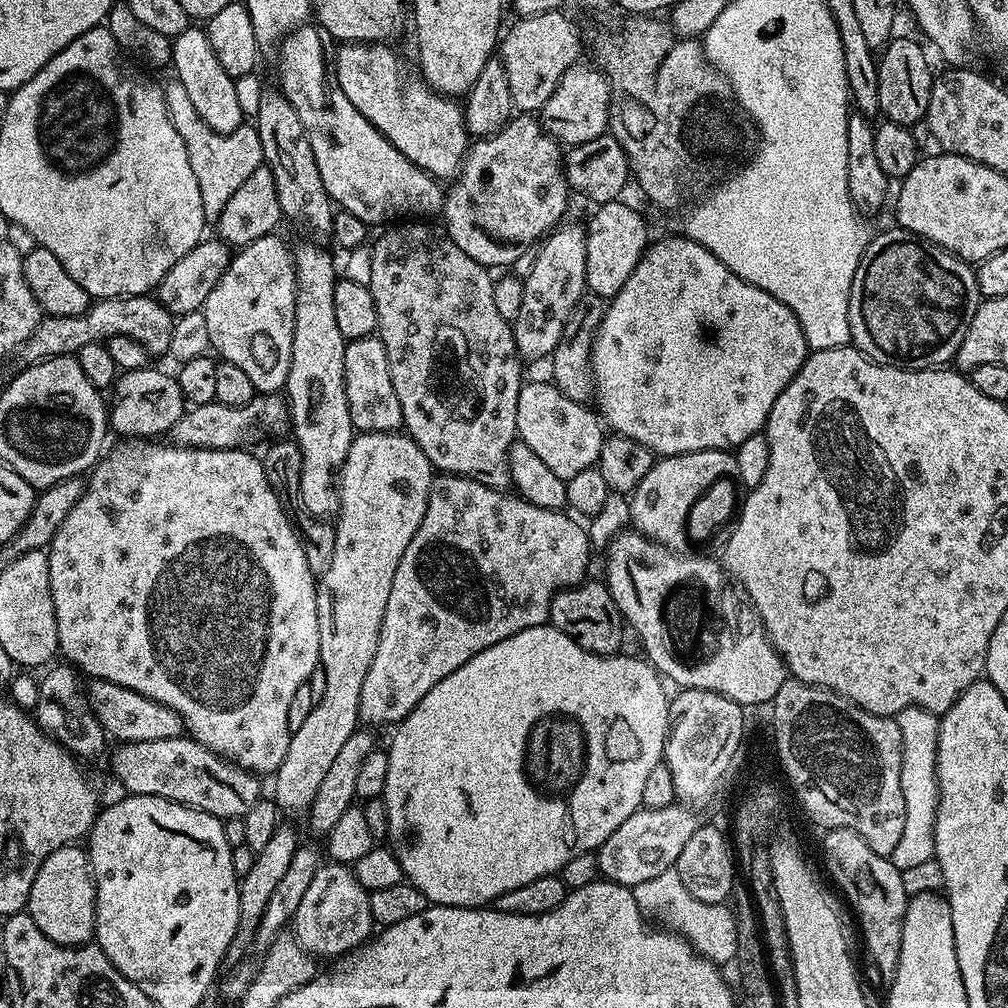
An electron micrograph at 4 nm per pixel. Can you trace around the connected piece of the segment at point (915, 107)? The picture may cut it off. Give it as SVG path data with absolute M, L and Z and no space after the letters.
M893 38L884 45L878 56L878 102L883 119L889 124L916 126L928 114L934 71L928 65L925 45L916 40Z

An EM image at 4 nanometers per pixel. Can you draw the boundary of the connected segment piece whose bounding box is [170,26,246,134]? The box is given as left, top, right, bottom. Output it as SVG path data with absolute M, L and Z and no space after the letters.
M189 26L182 34L175 36L171 43L170 64L173 69L176 67L175 79L182 82L202 122L206 122L206 126L218 134L230 134L238 130L245 123L246 117L242 114L234 91L236 81L230 74L226 74L226 70L222 70L222 62L218 62L214 50L210 50L207 31L200 26Z

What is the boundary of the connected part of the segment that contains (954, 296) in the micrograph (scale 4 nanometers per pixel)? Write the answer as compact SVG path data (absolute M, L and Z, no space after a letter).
M899 226L885 232L877 231L869 240L858 270L852 276L848 325L851 343L859 352L878 364L891 364L893 368L919 370L947 365L962 346L970 322L982 299L978 290L976 273L969 261L960 259L953 252L939 248L934 242Z

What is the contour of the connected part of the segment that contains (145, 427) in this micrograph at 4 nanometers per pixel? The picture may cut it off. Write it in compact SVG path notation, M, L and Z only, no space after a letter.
M155 366L120 372L110 395L108 423L120 438L163 437L186 411L186 401L175 375Z

